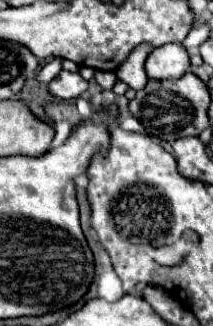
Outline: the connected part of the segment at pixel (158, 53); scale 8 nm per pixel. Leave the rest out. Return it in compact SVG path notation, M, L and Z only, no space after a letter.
M167 43L149 53L145 71L149 79L179 79L191 67L189 53L181 43Z

